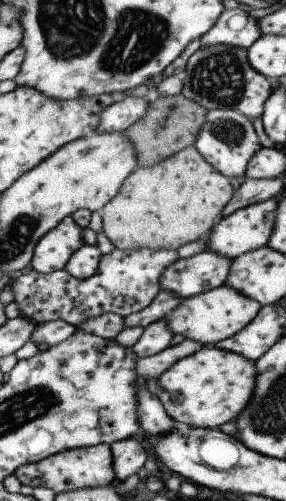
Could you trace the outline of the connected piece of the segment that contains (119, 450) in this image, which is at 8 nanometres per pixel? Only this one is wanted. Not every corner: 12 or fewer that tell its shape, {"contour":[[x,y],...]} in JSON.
{"contour":[[141,435],[114,442],[119,482],[148,459]]}

